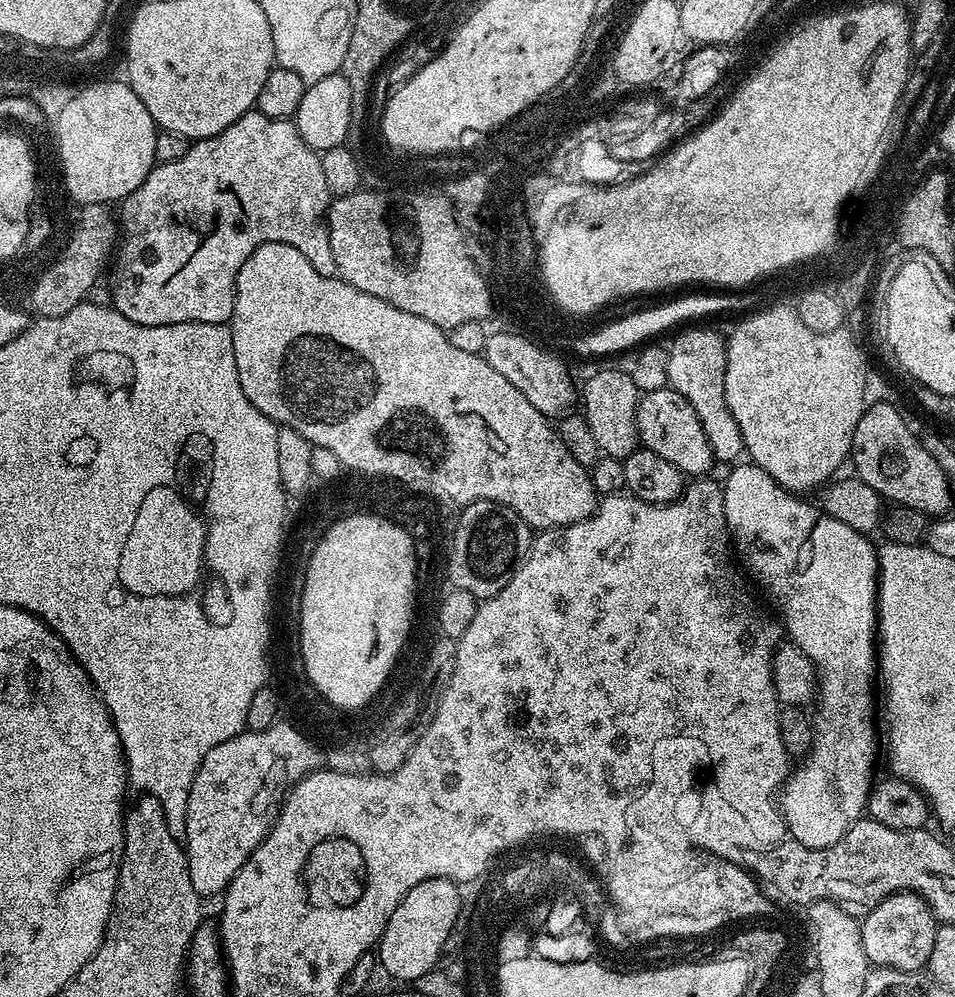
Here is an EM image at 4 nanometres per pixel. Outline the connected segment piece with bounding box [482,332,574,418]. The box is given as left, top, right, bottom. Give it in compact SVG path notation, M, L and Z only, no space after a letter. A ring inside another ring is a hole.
M514 332L489 333L482 355L502 378L506 378L525 394L536 410L549 418L559 417L571 409L569 407L574 400L570 372L558 357L532 342L529 335L523 335Z

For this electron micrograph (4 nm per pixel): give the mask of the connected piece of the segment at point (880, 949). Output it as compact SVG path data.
M895 892L863 917L860 925L862 950L866 950L869 965L903 972L919 972L927 965L930 950L934 950L937 927L938 921L932 915L932 909L917 892Z

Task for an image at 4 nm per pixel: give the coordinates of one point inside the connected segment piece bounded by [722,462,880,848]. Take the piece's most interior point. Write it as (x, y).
(823, 575)

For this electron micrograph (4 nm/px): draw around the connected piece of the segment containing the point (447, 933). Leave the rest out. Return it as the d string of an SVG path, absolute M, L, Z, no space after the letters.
M430 878L418 882L402 902L390 914L386 930L380 935L378 955L382 966L393 981L408 976L421 975L425 970L433 970L441 963L440 951L452 936L452 931L461 923L457 904L462 900L462 892L452 892L452 884L442 878Z

